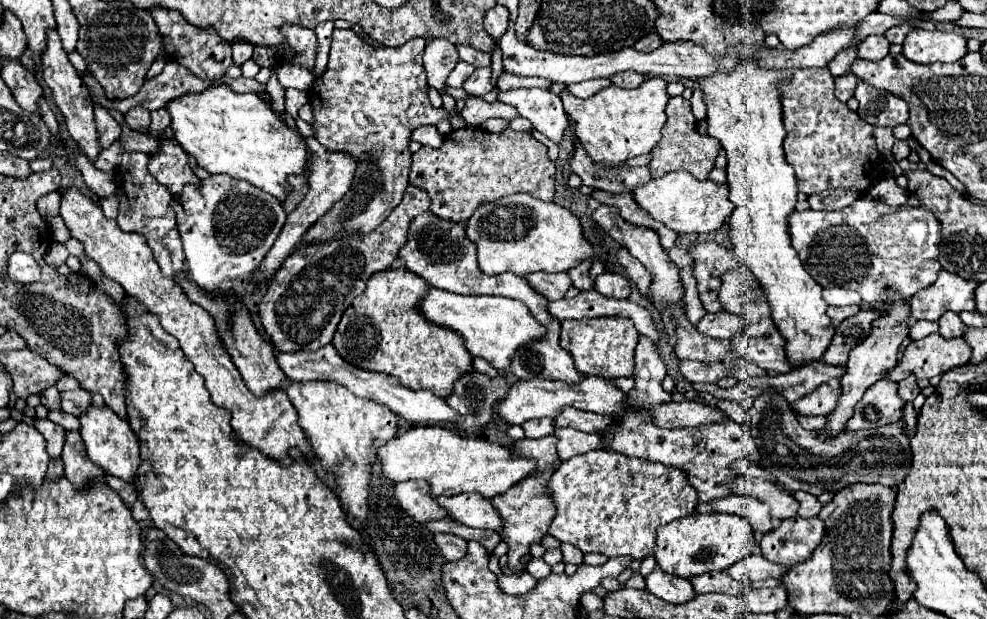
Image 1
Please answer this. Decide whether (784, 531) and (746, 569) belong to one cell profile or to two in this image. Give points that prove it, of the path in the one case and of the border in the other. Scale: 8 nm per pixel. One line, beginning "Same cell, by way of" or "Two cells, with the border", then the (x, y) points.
Two cells, with the border (758, 549), (760, 553), (765, 558), (767, 558), (767, 560), (770, 560), (771, 562), (777, 564), (782, 564), (783, 566), (787, 566), (788, 569)

